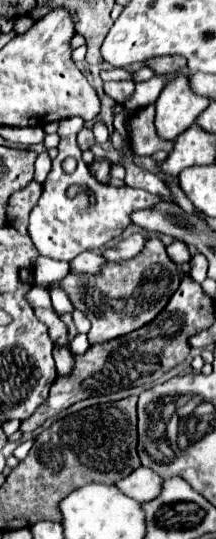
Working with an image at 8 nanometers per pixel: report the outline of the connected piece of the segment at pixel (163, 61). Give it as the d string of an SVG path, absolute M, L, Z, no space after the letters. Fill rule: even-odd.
M159 56L159 58L147 60L145 66L149 66L157 76L175 74L181 68L185 68L185 58L181 58L181 56Z

